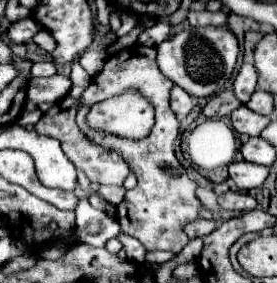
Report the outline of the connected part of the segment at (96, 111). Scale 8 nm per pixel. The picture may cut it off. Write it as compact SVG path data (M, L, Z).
M123 94L95 104L87 114L87 126L119 138L139 140L153 128L153 106L139 94Z

